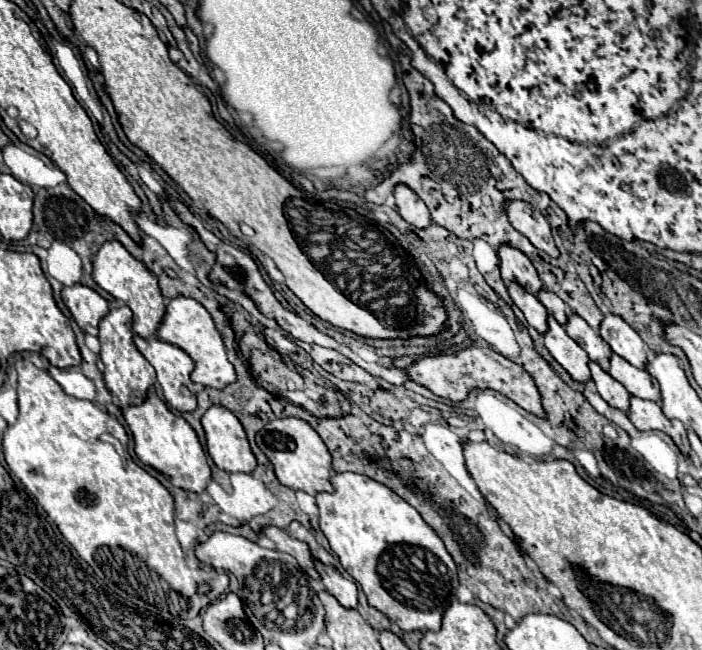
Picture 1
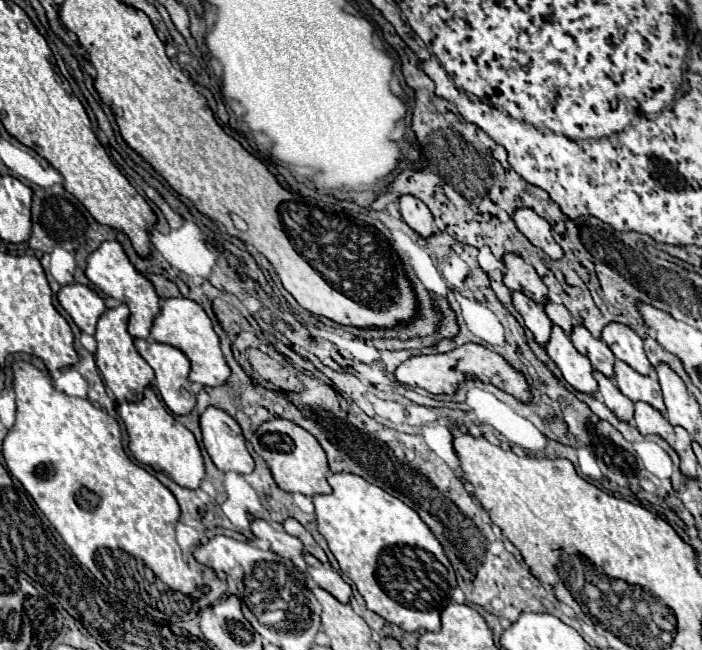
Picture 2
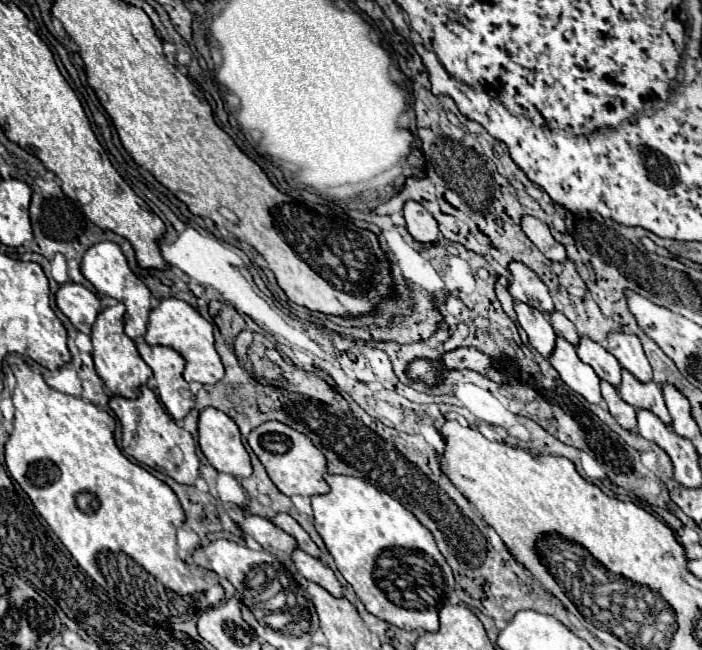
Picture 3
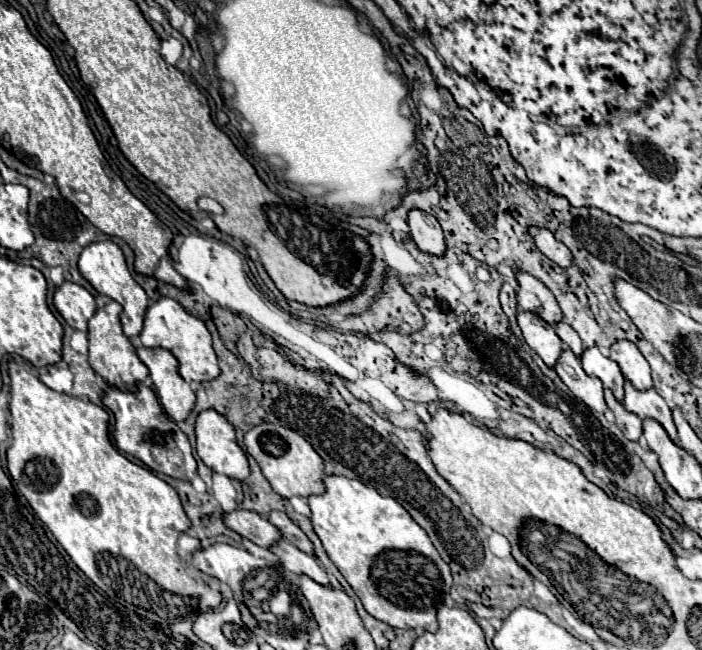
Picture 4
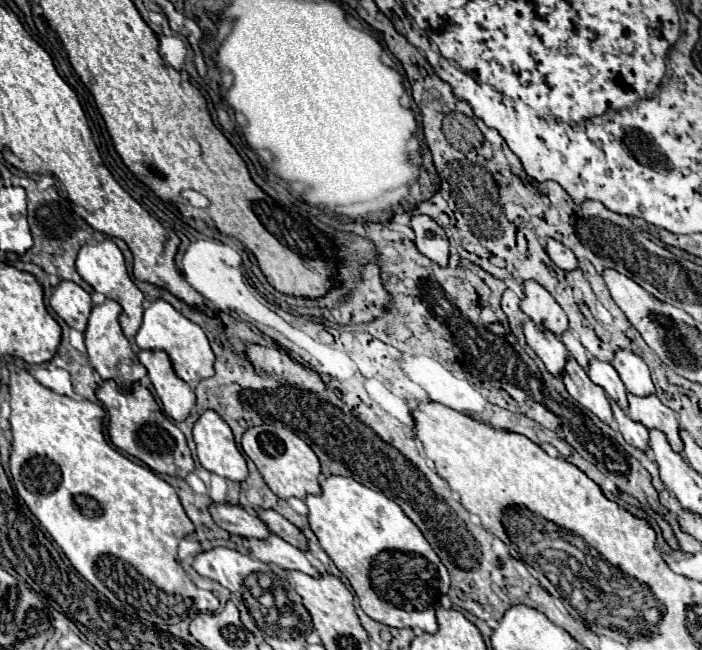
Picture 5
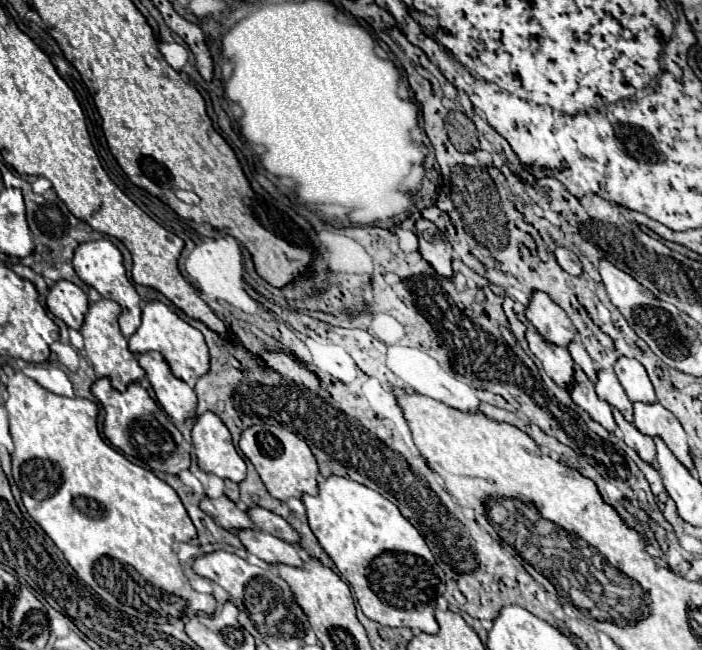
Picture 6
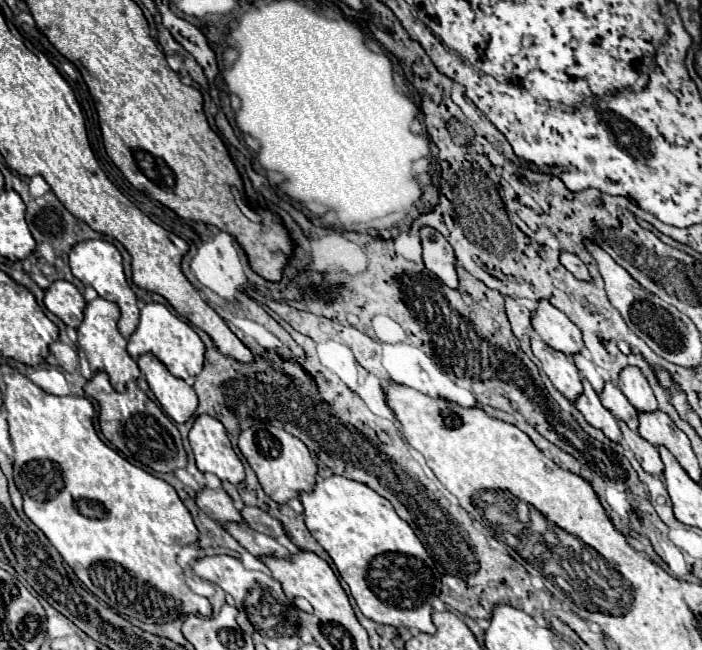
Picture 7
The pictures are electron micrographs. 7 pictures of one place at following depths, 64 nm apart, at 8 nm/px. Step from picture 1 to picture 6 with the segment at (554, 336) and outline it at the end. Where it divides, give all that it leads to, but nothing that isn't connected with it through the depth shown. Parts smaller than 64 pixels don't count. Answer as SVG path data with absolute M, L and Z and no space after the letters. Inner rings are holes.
M574 368L574 380L578 380L578 384L574 384L574 388L570 388L570 396L572 400L584 408L596 422L600 422L608 432L616 430L616 422L612 418L612 408L610 404L606 404L594 390L592 380L582 372L582 368Z

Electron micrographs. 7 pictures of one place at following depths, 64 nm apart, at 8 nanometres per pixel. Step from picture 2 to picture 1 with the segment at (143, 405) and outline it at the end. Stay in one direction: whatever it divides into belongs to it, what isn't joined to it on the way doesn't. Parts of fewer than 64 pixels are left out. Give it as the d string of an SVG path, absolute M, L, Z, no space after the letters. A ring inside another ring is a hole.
M150 392L146 402L124 410L124 418L134 436L134 452L142 464L152 466L160 474L168 476L170 482L188 492L204 492L212 480L206 452L190 424L180 414L174 414L158 396Z

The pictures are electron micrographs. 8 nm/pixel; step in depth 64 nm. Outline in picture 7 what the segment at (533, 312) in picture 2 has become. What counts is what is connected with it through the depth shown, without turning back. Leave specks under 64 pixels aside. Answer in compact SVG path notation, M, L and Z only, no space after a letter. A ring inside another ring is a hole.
M530 334L530 342L532 342L532 352L542 362L542 370L546 372L550 382L568 400L574 402L576 396L582 392L580 372L576 364L568 356L562 356L562 352L554 352L554 348L550 348L548 344L542 344L542 340L538 340L538 334Z

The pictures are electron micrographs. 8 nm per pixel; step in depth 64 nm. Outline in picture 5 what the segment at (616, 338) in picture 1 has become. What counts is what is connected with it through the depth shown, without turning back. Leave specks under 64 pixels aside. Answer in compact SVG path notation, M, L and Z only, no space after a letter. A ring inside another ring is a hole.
M618 348L612 358L612 366L620 374L622 382L626 384L626 390L636 396L648 396L654 392L654 384L650 378L650 370L646 362L634 354L632 350Z

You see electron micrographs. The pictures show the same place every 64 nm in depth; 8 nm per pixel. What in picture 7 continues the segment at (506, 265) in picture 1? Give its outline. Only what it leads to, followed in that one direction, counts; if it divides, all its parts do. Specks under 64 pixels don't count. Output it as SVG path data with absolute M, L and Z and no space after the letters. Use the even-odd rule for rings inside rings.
M548 300L538 302L536 310L532 312L532 326L548 346L568 356L584 348L582 334L576 324L570 322L570 318L562 310L554 308Z

